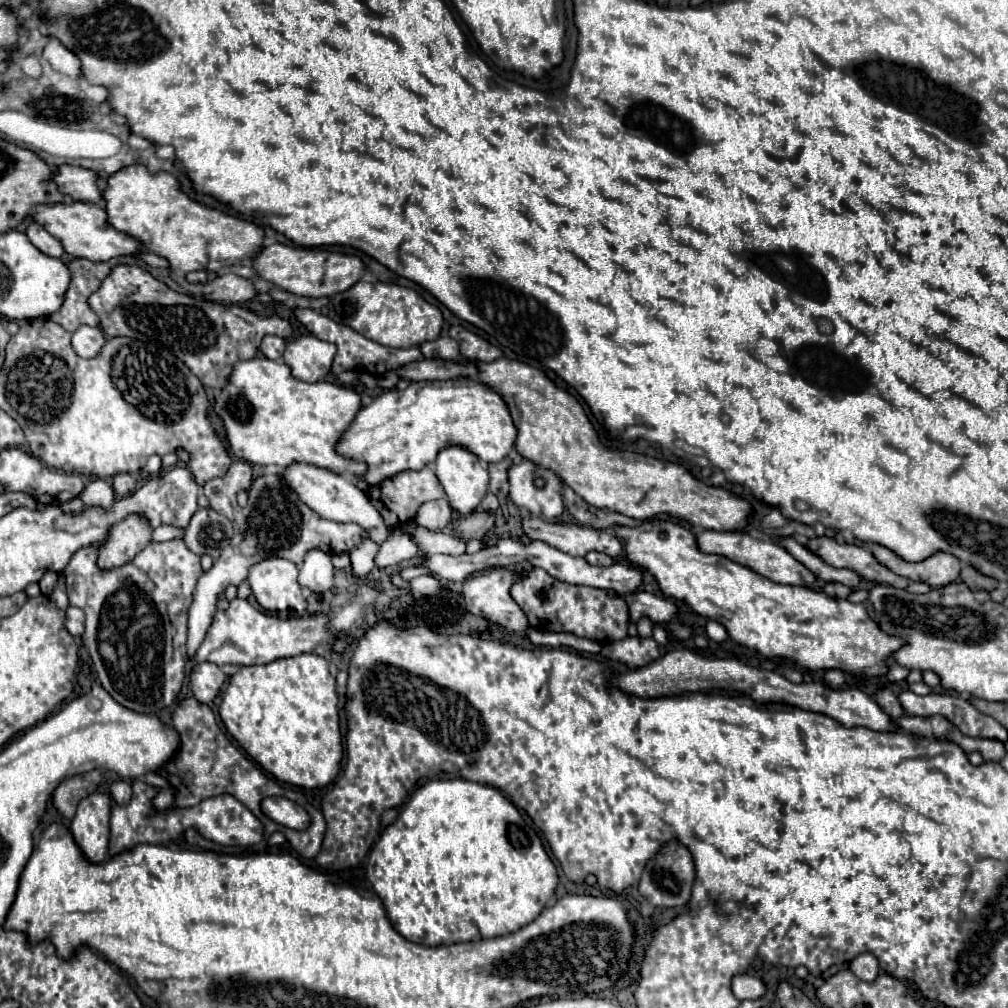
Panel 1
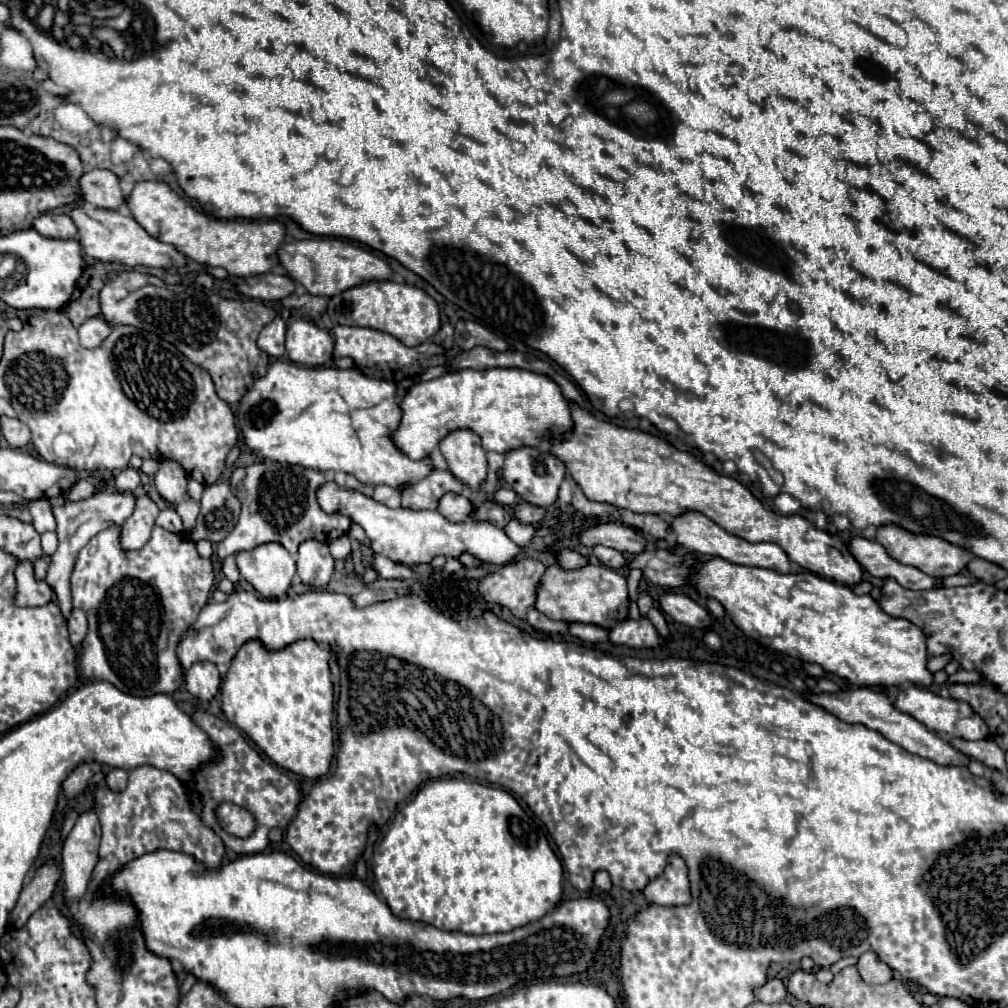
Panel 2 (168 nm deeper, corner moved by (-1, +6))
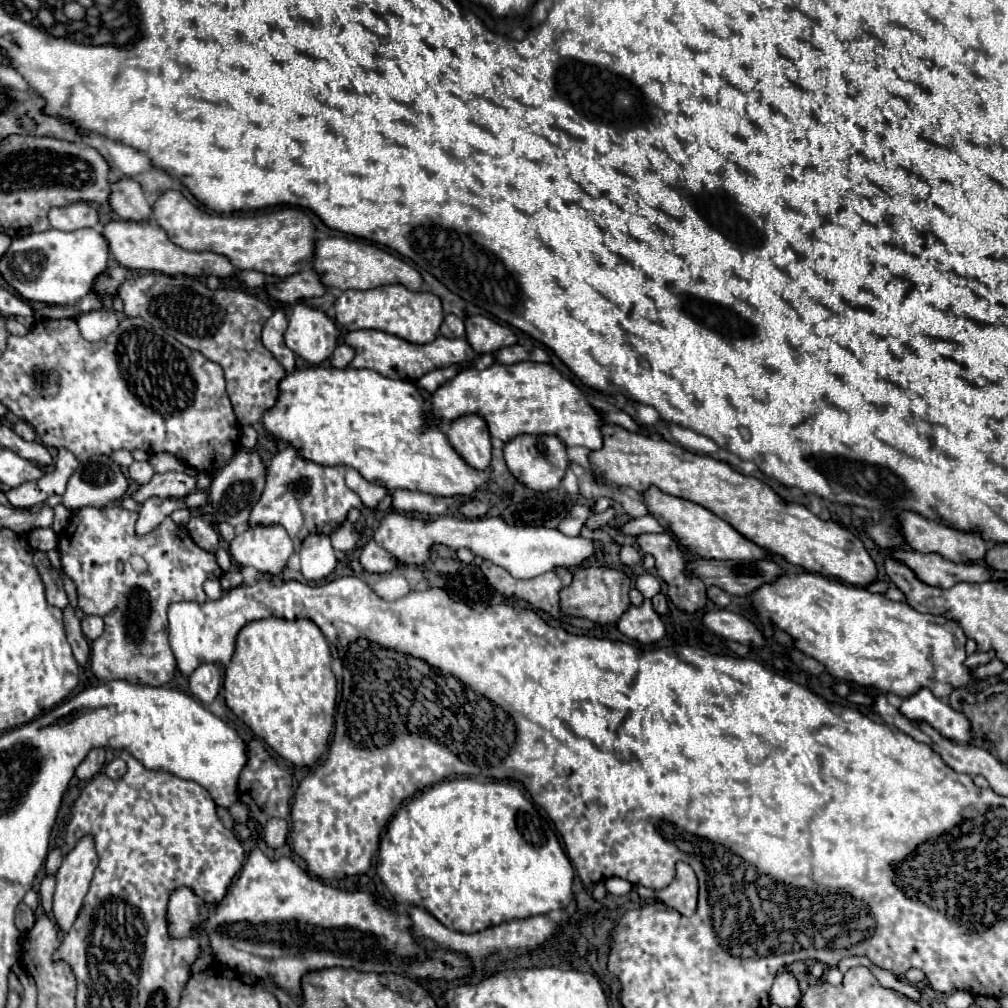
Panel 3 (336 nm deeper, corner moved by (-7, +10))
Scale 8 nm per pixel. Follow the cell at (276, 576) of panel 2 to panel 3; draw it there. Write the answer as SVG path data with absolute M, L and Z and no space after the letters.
M248 525L236 533L228 551L238 565L250 565L270 575L280 573L294 553L282 525Z

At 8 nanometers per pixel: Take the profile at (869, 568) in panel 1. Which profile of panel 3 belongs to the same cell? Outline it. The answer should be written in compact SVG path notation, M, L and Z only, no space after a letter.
M900 549L894 553L896 559L906 563L916 575L932 587L952 587L956 583L984 583L990 579L992 569L982 563L952 563L938 553L918 553L912 549Z

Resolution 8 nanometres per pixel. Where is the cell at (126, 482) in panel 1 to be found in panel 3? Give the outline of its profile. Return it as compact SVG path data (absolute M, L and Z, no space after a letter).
M134 461L130 465L130 479L136 481L138 485L148 483L152 479L152 475L154 475L154 469L152 469L152 465L148 461Z

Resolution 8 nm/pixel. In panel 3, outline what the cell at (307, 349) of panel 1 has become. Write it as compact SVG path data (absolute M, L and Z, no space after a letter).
M296 303L284 333L284 341L298 357L310 365L318 365L336 349L338 329L324 311Z

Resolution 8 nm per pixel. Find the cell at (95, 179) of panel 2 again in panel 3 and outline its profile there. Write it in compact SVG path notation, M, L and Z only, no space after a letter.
M120 179L112 183L110 207L126 221L150 223L152 205L146 201L140 183L134 179Z

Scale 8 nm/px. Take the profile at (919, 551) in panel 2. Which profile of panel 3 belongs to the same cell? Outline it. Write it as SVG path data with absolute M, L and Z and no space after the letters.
M904 511L900 515L900 523L902 523L902 533L904 533L908 545L918 553L940 553L942 557L946 557L948 561L954 561L954 563L974 563L974 561L982 561L984 553L988 551L988 541L976 531L964 533L964 531L952 529L948 525L930 521L912 511Z

